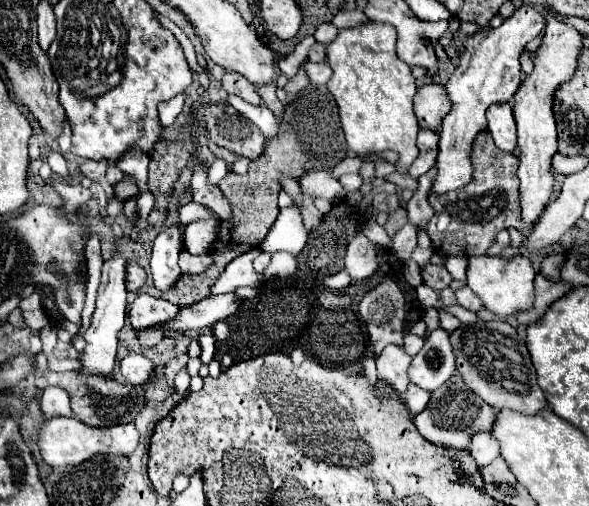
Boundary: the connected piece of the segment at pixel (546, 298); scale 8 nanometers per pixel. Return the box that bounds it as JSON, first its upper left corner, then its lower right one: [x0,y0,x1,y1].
[515,275,573,325]

